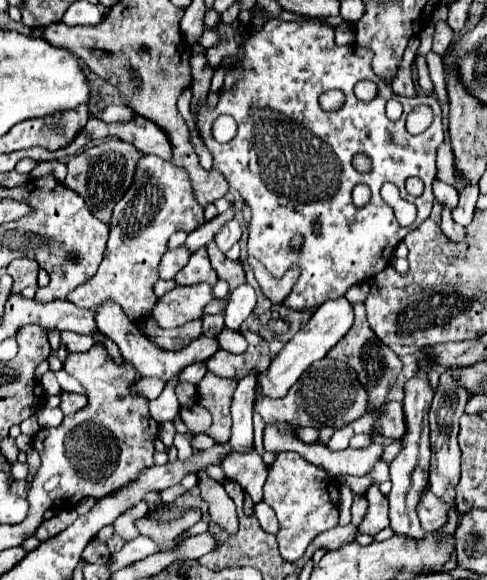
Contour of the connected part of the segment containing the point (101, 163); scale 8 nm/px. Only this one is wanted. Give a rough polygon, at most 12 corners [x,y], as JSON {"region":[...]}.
{"region":[[108,140],[68,162],[64,186],[110,224],[142,152]]}

